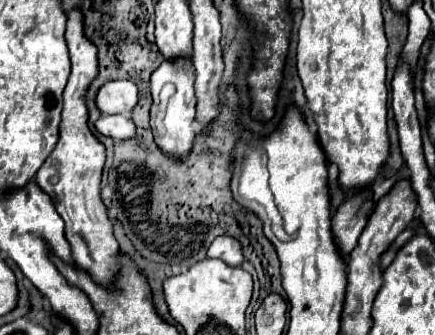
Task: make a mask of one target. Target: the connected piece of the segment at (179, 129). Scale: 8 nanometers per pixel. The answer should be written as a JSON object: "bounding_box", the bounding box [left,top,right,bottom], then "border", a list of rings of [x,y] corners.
{"bounding_box":[150,57,196,157],"border":[[[188,57],[182,59],[164,59],[162,65],[152,73],[152,111],[150,111],[150,125],[154,131],[156,143],[172,157],[182,157],[190,151],[194,135],[196,135],[196,95],[194,95],[194,81],[196,71]]]}

